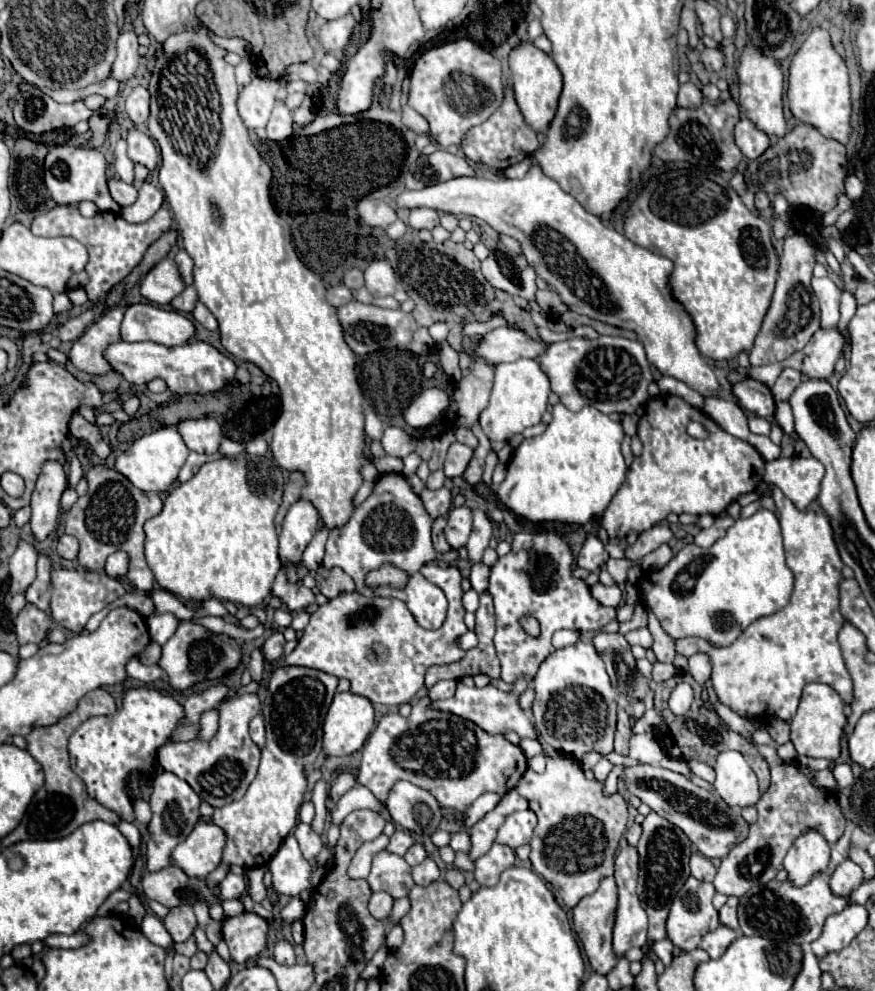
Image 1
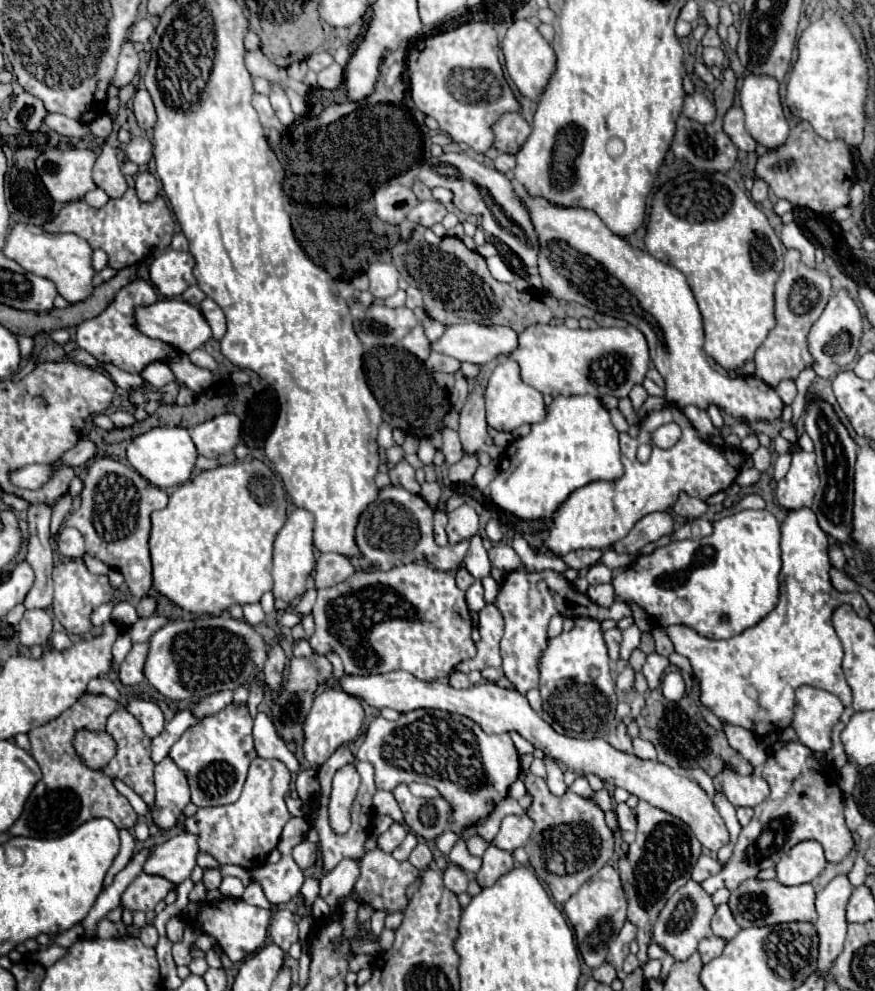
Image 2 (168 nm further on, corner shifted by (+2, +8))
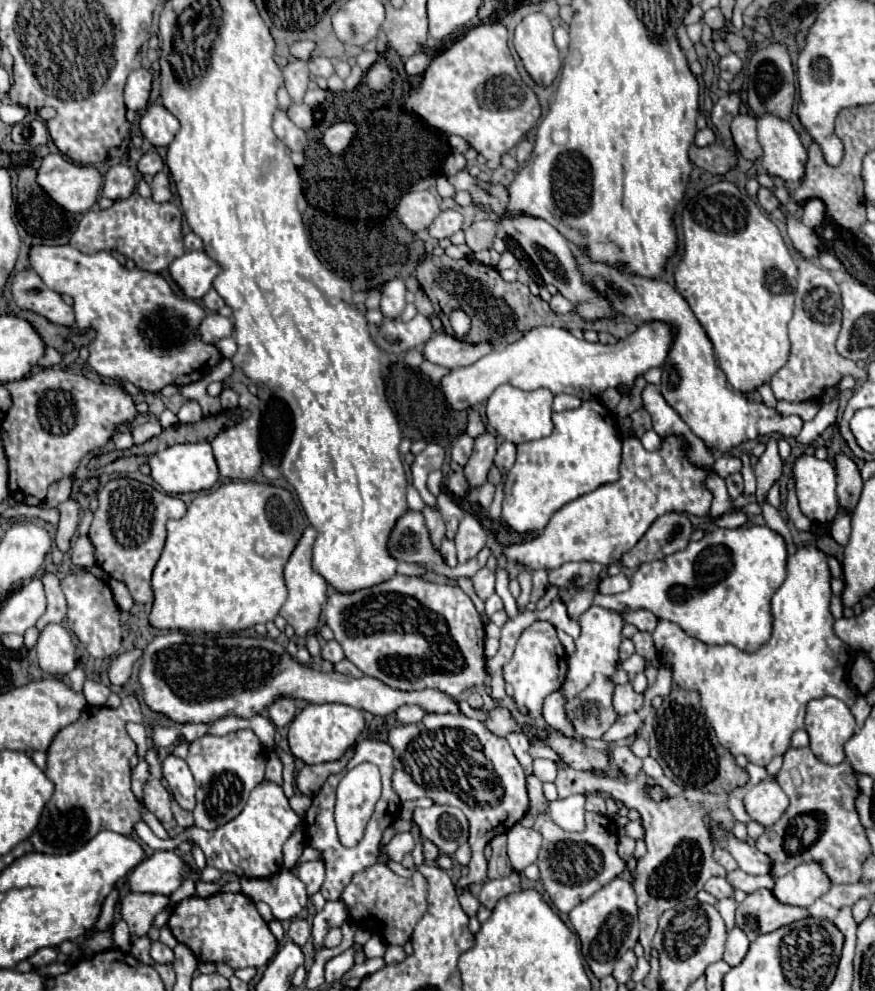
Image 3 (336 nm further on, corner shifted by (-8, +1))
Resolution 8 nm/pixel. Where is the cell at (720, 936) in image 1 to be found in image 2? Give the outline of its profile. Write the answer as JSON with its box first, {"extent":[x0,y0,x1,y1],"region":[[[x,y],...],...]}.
{"extent":[699,937,725,963],"region":[[[709,937],[709,939],[703,939],[701,943],[699,943],[699,953],[701,953],[701,961],[703,963],[709,963],[711,959],[715,959],[715,957],[719,957],[721,953],[723,953],[723,947],[725,947],[725,941],[723,939],[719,939],[719,937]]]}

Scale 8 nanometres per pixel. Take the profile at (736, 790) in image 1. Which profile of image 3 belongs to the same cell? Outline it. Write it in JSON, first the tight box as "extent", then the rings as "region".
{"extent":[743,780,789,826],"region":[[[765,780],[751,786],[743,802],[747,814],[763,826],[775,824],[775,820],[779,820],[779,816],[785,812],[789,804],[785,792],[779,788],[775,780]]]}

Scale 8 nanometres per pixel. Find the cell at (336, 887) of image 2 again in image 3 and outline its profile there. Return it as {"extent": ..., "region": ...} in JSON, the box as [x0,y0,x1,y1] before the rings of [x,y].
{"extent":[313,898,347,948],"region":[[[341,898],[327,902],[325,908],[321,912],[315,914],[313,918],[313,940],[315,940],[315,948],[323,946],[323,938],[329,932],[329,928],[333,926],[341,926],[343,920],[347,918],[347,906]]]}

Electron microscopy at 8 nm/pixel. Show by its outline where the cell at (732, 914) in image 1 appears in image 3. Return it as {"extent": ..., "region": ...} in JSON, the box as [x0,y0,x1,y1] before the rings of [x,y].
{"extent":[723,926,749,966],"region":[[[735,926],[733,930],[727,932],[723,960],[729,966],[735,966],[735,964],[739,964],[743,960],[743,956],[747,954],[747,948],[749,948],[749,938],[745,936],[745,932],[739,926]]]}

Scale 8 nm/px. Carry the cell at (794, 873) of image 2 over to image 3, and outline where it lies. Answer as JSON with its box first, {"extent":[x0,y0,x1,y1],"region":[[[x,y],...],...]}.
{"extent":[773,862,831,908],"region":[[[803,862],[789,874],[775,880],[773,894],[783,904],[809,908],[819,896],[831,888],[831,880],[821,862]]]}

